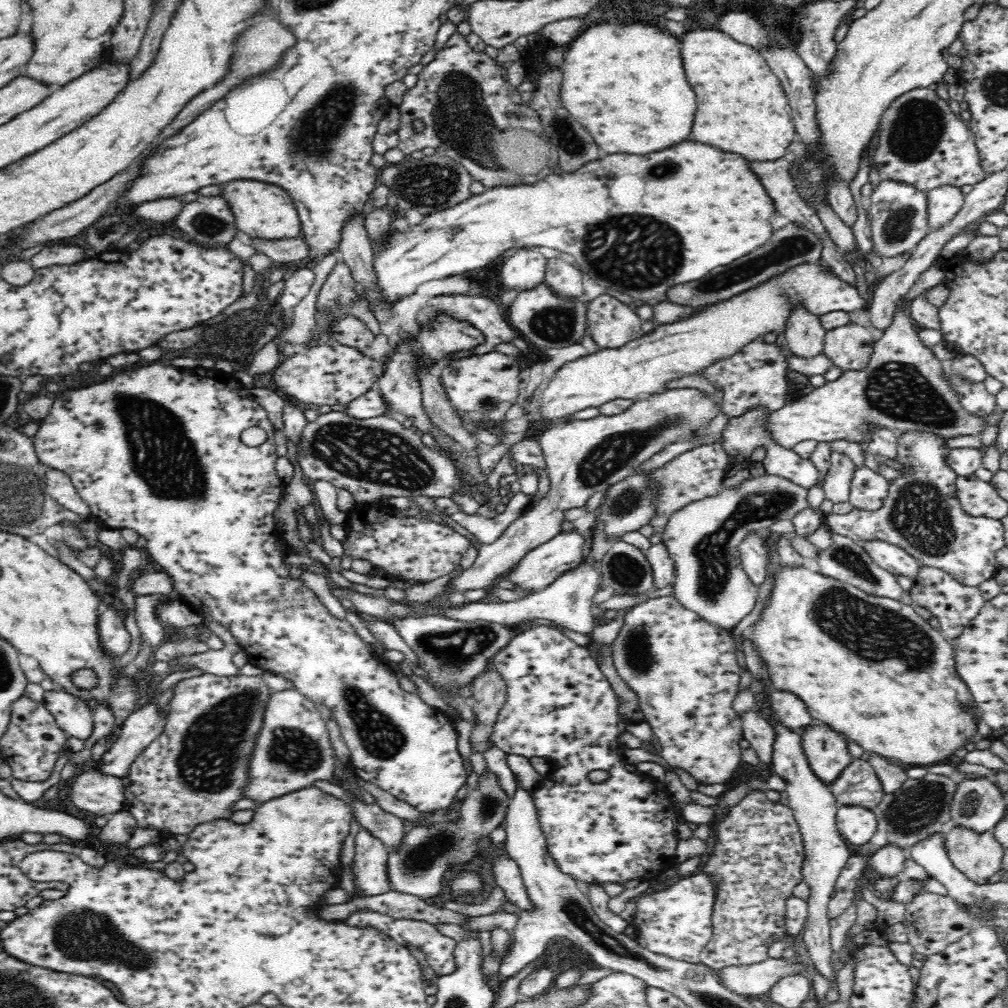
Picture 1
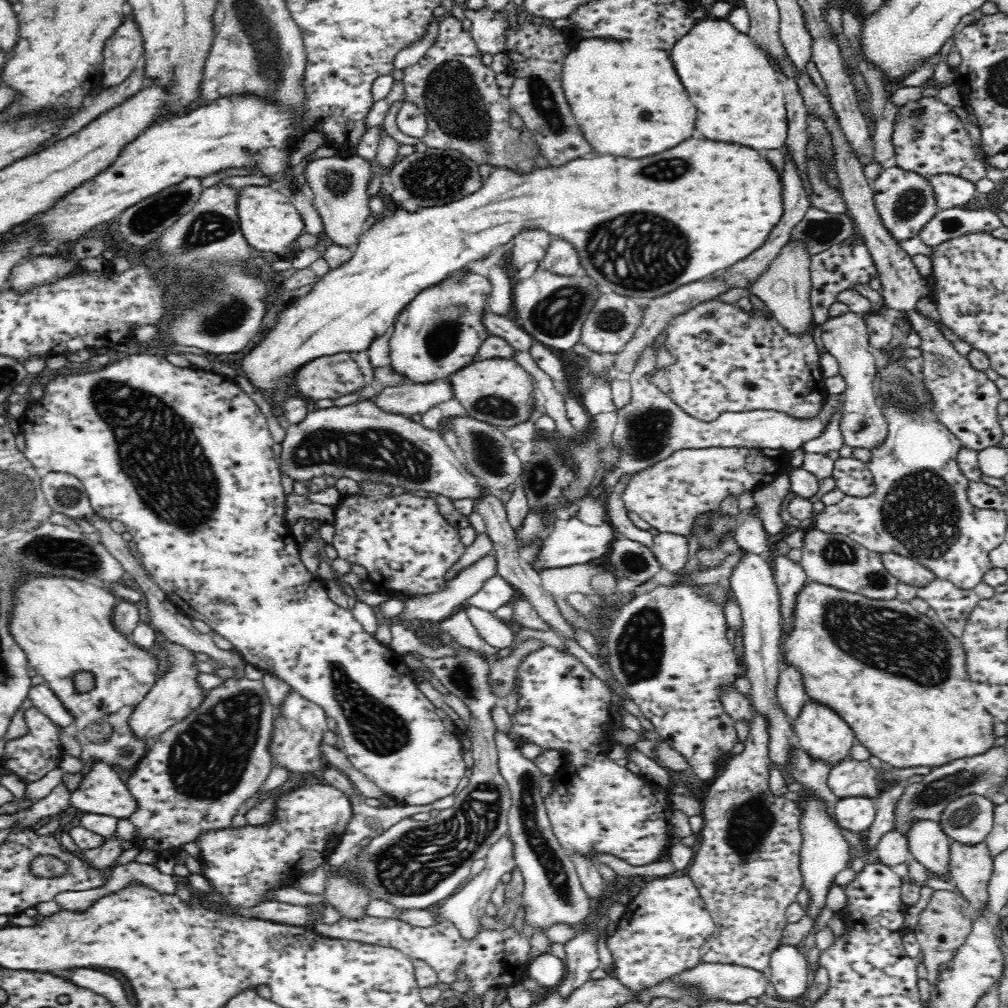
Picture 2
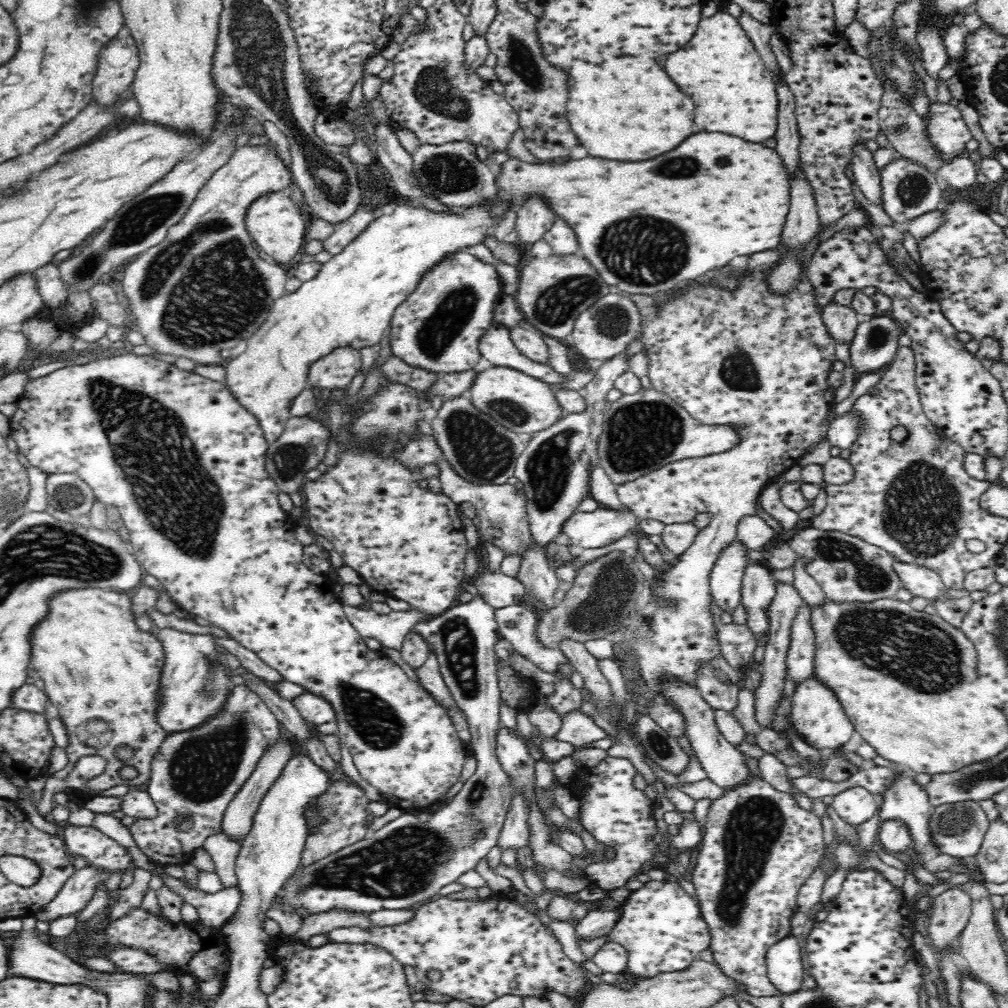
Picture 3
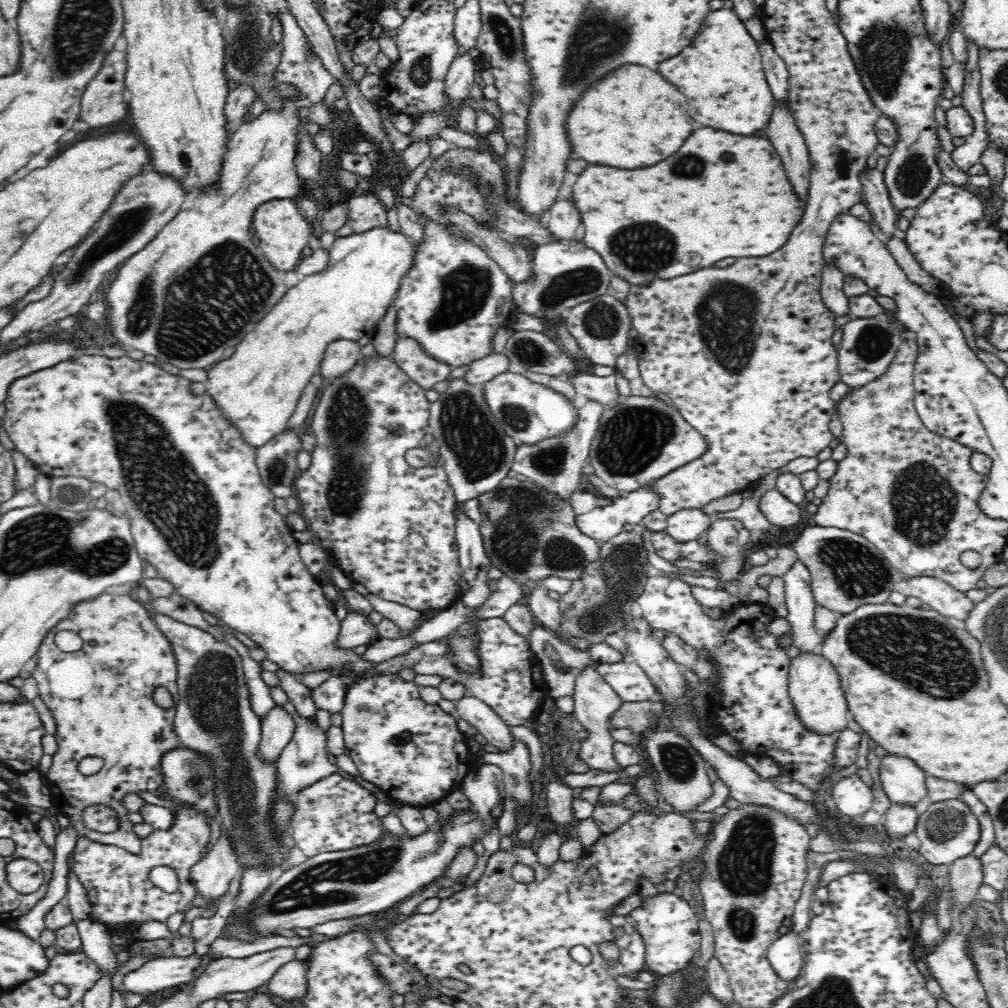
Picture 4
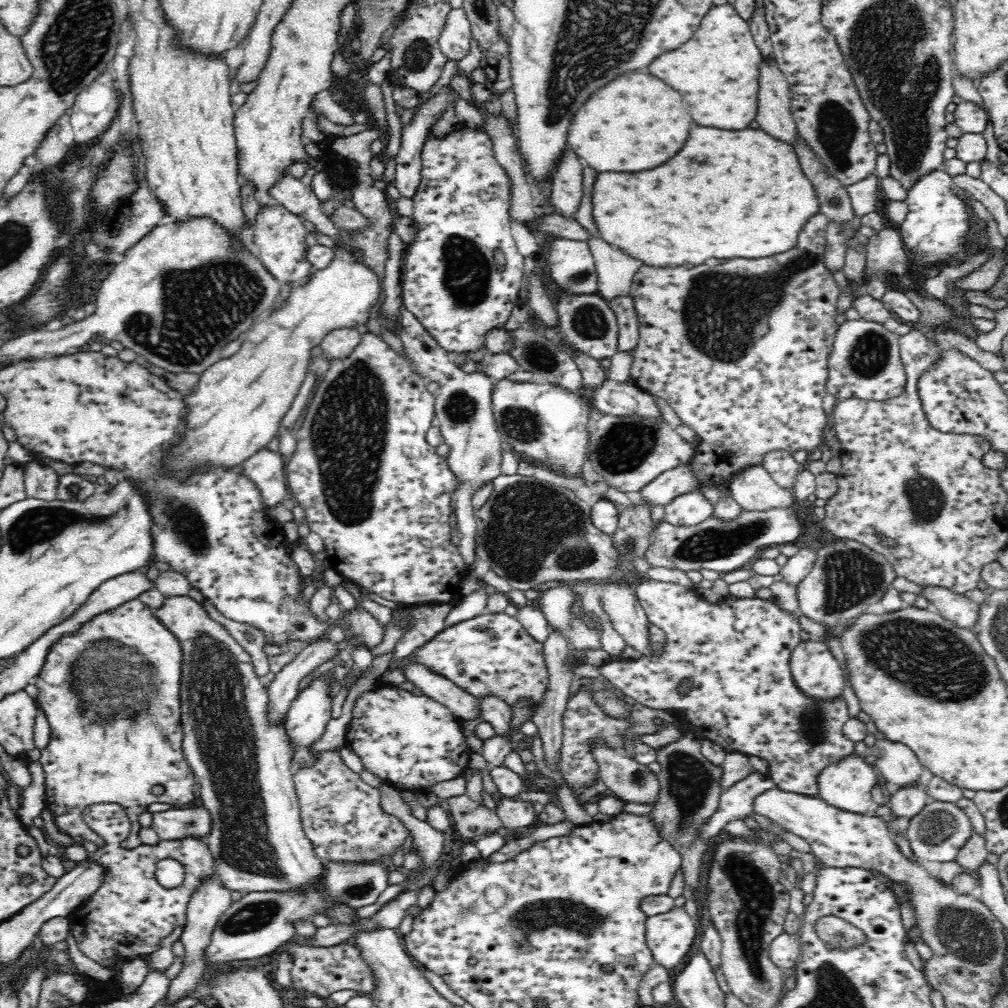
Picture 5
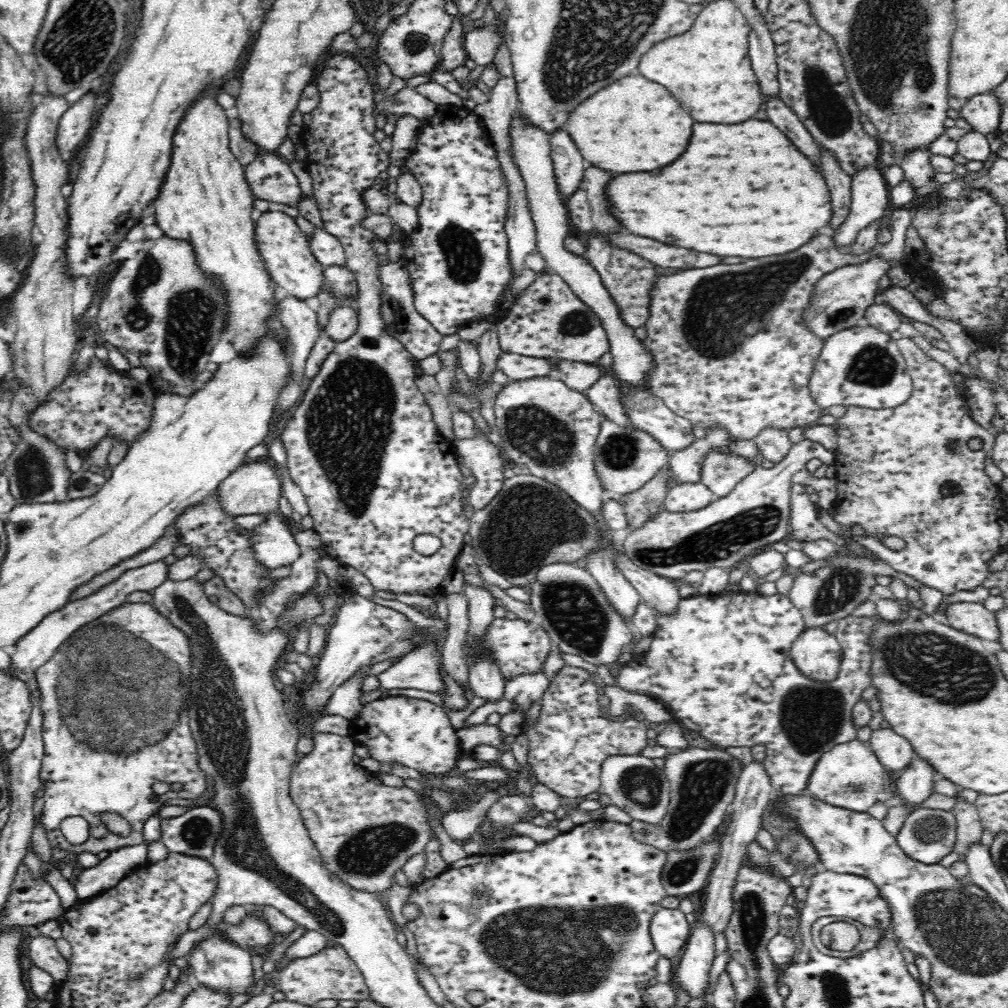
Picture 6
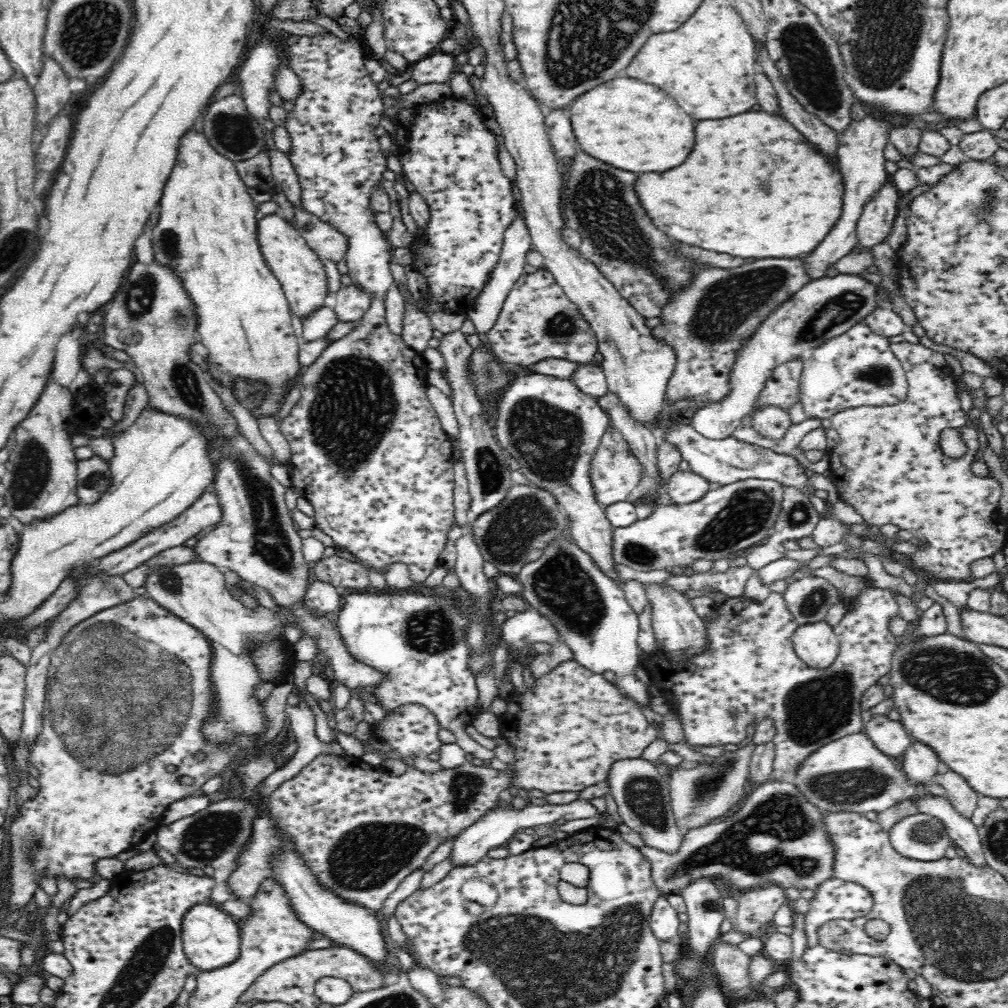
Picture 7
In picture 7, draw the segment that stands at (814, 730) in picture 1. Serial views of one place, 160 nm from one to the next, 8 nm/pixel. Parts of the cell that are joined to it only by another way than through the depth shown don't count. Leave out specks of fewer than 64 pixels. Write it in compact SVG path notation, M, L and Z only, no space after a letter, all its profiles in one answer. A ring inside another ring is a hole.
M826 621L798 625L790 639L798 657L811 667L829 667L839 653L839 638Z

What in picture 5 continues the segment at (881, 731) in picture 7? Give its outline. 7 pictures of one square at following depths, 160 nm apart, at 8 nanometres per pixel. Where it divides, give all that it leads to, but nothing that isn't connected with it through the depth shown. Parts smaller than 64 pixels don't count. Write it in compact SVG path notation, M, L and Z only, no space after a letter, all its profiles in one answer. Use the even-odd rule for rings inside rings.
M878 738L870 750L874 764L884 782L902 786L912 786L920 781L925 769L915 753L902 741Z

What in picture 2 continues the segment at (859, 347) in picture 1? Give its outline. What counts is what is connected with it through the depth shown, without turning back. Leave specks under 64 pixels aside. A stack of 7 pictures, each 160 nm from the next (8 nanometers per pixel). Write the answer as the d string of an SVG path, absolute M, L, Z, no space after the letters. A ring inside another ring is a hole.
M850 311L840 316L828 317L826 322L820 324L820 330L824 347L839 362L839 374L846 381L846 389L843 393L843 414L838 422L842 440L846 446L869 449L883 441L887 433L887 422L878 404L875 383L878 369L869 352L870 345L868 345L868 330L865 321Z

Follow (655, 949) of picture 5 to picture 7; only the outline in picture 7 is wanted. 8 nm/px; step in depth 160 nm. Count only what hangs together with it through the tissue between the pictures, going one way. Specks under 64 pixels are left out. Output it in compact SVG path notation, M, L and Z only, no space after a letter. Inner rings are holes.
M666 894L654 901L649 916L649 923L652 932L658 940L671 941L678 936L678 928L680 928L680 920L675 908L672 908L670 902L666 898Z

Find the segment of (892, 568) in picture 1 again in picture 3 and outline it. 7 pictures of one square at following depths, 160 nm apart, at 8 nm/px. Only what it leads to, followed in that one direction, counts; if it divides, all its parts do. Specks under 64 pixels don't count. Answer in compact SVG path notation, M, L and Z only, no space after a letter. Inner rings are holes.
M896 562L894 568L900 577L902 586L908 589L913 596L922 596L933 602L948 598L948 587L936 572L903 562Z

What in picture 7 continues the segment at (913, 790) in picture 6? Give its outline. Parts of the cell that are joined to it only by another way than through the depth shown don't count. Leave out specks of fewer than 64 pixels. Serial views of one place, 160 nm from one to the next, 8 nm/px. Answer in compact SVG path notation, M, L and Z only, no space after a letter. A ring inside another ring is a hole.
M916 739L902 755L902 770L913 782L929 784L937 773L939 755L929 744Z

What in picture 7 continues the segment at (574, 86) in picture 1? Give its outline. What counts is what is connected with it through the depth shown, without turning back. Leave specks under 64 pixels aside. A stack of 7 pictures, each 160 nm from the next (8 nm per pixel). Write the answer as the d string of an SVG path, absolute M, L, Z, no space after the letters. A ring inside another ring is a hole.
M614 78L584 92L570 104L574 134L590 156L630 172L666 172L686 162L694 150L694 120L652 84Z

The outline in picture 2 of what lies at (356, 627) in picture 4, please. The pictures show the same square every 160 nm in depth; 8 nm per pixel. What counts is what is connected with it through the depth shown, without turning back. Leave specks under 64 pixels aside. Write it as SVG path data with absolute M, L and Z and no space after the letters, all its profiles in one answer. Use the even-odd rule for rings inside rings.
M488 554L484 558L477 560L474 564L460 570L452 580L449 580L446 584L446 590L442 592L434 592L434 594L428 594L426 596L414 596L406 599L403 602L402 610L398 613L398 616L392 620L392 622L398 622L401 624L408 624L408 622L429 622L429 624L441 622L452 616L458 607L462 606L468 598L474 596L482 586L482 583L494 573L496 570L495 556Z

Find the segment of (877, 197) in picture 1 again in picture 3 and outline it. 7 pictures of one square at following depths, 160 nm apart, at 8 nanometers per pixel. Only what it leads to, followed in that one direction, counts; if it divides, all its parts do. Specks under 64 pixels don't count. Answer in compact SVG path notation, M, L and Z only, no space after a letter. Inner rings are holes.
M908 157L891 160L890 165L880 170L882 183L882 206L886 214L895 223L904 223L911 218L940 208L942 204L942 192L944 186L938 176L926 165L914 161L910 162Z

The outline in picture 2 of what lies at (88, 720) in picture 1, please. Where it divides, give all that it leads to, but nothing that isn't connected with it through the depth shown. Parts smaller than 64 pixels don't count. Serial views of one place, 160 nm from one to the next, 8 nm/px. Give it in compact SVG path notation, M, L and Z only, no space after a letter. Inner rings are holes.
M46 685L31 686L27 697L32 706L45 714L52 722L60 728L73 724L73 716L61 706L59 698Z

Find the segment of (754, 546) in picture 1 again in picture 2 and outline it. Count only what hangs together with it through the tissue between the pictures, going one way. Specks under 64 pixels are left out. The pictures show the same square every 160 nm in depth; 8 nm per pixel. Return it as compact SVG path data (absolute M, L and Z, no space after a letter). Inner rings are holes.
M746 552L740 558L738 564L731 572L728 580L737 603L741 610L741 625L743 630L743 642L745 661L748 663L748 674L750 679L751 699L754 711L764 713L770 719L770 744L769 758L772 763L784 768L790 752L790 738L792 731L792 721L784 711L775 706L776 686L779 679L778 659L781 655L781 614L779 611L777 584L774 583L774 572L772 572L772 562L765 556L754 555ZM800 797L801 808L805 810L803 817L804 841L800 850L800 869L805 877L804 889L811 892L810 904L807 907L807 915L813 922L820 916L820 912L826 908L826 898L831 888L835 886L836 875L844 868L850 866L848 863L848 849L850 844L841 834L841 828L826 815L824 804L814 797Z

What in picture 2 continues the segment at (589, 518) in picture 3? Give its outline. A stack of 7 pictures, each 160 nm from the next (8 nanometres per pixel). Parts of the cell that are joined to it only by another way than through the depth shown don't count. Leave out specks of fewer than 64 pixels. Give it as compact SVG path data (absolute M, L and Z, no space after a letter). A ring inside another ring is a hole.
M562 515L551 526L543 548L538 552L538 558L532 564L540 572L545 568L586 563L611 552L613 542L618 537L618 533L610 520L603 520L601 523L589 525L576 516Z

